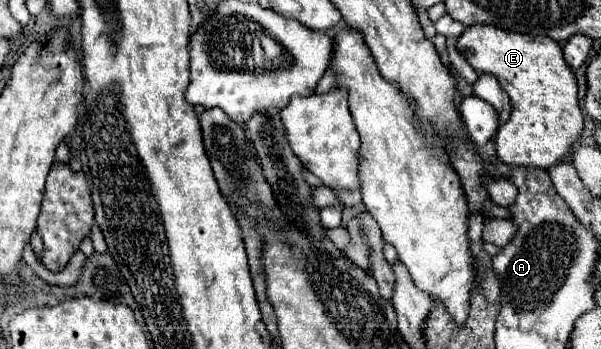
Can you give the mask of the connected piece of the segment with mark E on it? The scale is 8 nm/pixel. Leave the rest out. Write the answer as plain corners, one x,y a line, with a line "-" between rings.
471,25
457,39
457,51
479,75
493,75
511,97
511,117
497,131
497,157
507,165
549,169
579,141
583,115
577,99
577,79
563,59
559,43
547,35
523,35
495,25

